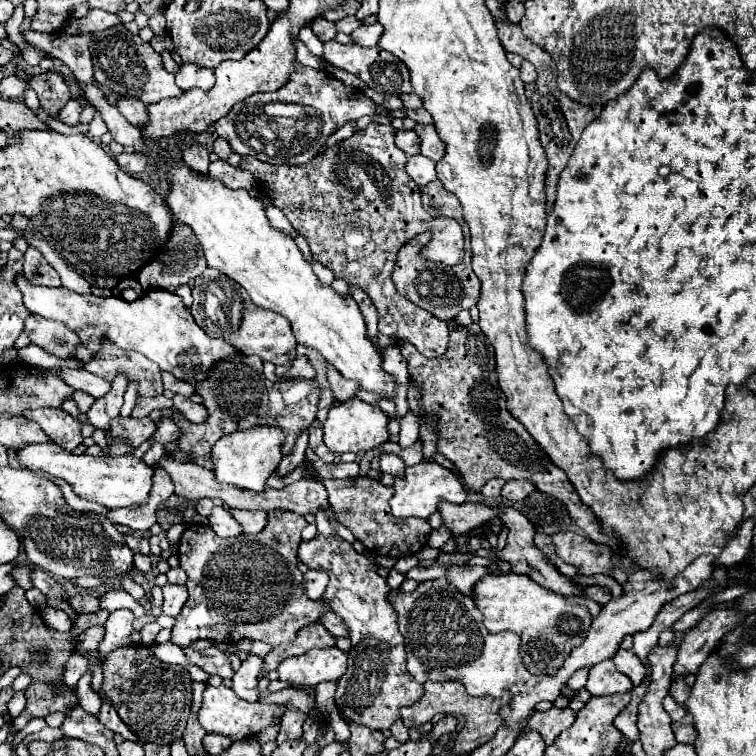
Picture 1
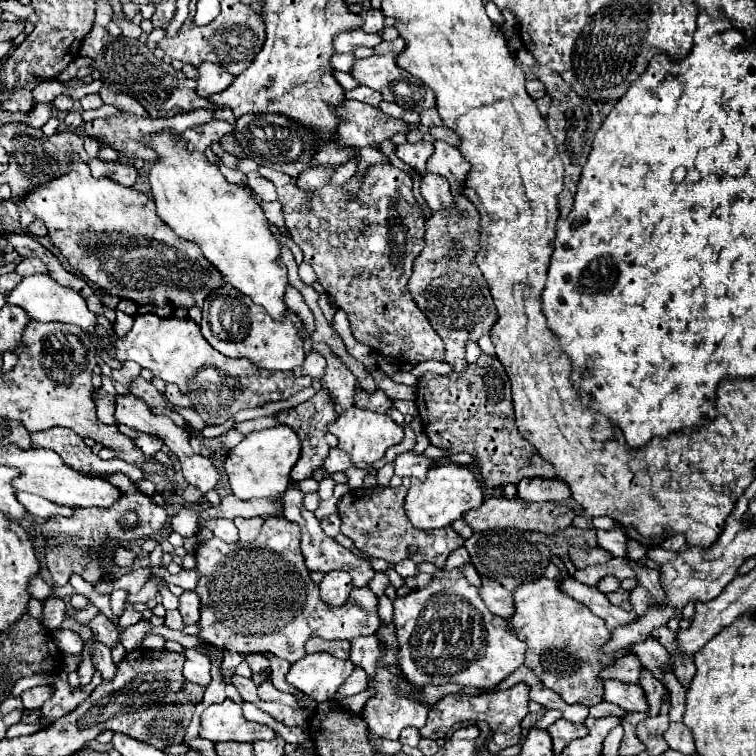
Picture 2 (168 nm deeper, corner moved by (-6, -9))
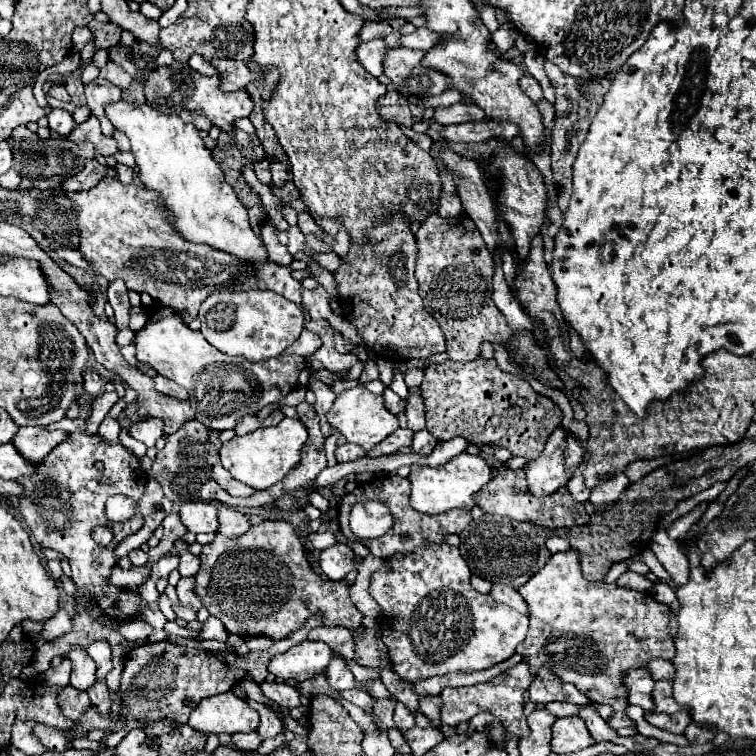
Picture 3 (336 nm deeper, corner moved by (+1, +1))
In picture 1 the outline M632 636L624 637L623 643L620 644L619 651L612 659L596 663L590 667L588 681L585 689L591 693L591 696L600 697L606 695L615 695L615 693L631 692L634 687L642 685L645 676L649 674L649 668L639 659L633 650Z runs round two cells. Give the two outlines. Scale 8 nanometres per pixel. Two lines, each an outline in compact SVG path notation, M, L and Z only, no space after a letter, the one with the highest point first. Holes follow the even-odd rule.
M632 636L624 637L623 643L620 644L619 651L616 651L612 660L617 671L627 675L634 687L638 687L642 685L645 676L649 674L649 668L639 659L639 656L634 653L633 644Z
M612 659L591 666L588 681L585 684L585 689L595 697L627 693L633 688L634 685L629 677L617 671Z

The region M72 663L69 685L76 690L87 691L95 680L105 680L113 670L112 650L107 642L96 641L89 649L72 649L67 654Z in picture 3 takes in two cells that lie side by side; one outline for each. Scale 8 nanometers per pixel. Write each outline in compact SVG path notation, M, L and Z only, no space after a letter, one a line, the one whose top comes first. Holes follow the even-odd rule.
M96 641L93 642L93 645L89 645L87 651L90 658L95 662L97 668L96 678L98 680L105 680L107 674L113 670L111 647L105 641Z
M75 648L67 654L72 663L69 685L76 690L87 691L95 684L96 665L87 650Z

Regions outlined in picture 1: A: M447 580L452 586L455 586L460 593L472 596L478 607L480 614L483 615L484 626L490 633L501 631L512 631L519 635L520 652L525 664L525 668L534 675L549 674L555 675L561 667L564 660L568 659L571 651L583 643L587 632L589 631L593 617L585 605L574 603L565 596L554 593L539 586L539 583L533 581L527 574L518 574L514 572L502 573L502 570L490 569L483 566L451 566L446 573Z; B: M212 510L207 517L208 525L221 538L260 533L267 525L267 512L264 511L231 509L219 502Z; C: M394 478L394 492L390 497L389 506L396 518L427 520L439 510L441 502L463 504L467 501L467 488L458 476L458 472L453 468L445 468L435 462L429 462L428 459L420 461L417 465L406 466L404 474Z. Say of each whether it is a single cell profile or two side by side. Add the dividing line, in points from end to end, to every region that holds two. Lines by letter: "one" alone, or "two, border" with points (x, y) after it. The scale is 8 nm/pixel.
A: two, border (502, 573), (490, 573), (482, 577), (473, 587), (473, 596)
B: two, border (228, 508), (231, 516), (244, 533)
C: one

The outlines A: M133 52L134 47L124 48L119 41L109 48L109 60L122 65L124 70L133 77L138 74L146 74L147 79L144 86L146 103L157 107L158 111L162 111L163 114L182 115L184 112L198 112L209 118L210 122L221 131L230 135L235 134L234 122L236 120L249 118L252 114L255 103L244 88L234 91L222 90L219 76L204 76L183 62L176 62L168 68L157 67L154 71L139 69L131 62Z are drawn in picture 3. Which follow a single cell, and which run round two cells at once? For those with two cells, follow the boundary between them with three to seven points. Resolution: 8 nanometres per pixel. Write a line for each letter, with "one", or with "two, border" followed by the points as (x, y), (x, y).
A: one

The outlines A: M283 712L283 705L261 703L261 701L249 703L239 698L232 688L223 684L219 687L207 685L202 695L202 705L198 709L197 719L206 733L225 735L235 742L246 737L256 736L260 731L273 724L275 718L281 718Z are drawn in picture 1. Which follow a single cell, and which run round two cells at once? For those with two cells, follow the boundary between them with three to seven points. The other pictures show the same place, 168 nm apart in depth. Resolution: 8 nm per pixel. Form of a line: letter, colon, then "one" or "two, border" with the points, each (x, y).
A: one

